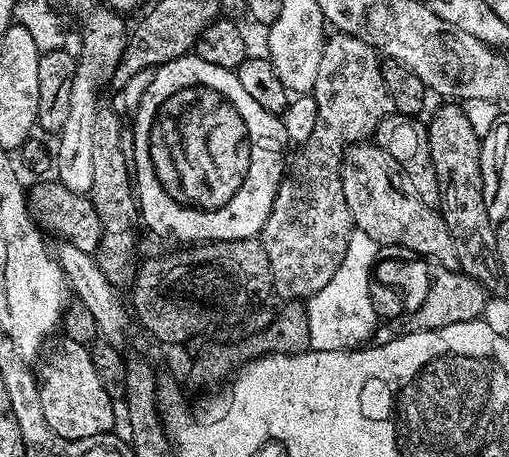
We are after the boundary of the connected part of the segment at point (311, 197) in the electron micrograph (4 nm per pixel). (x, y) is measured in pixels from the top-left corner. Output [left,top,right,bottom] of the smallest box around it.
[262,31,396,301]

